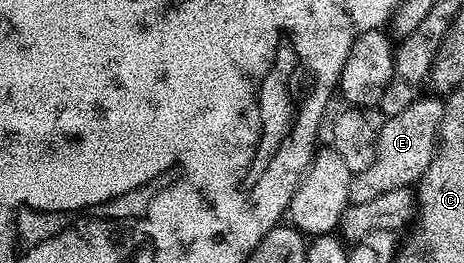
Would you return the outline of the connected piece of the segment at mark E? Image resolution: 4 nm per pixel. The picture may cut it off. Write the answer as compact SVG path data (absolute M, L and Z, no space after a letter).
M419 97L418 101L408 108L404 108L404 112L386 118L383 121L383 126L379 125L377 127L378 143L374 146L376 148L376 160L372 160L372 164L368 164L368 168L364 168L364 172L353 175L349 179L348 198L350 202L372 200L375 196L381 196L384 192L392 192L392 188L413 187L421 178L428 168L428 164L434 159L434 151L438 144L438 128L442 119L442 102L437 97L429 97Z

